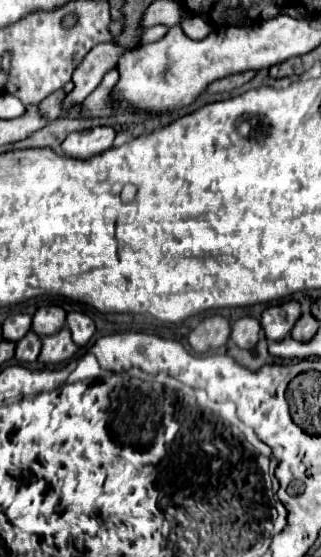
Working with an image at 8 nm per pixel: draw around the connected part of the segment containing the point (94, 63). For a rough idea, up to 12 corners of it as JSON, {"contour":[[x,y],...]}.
{"contour":[[113,40],[91,48],[73,74],[73,100],[85,100],[123,56]]}

